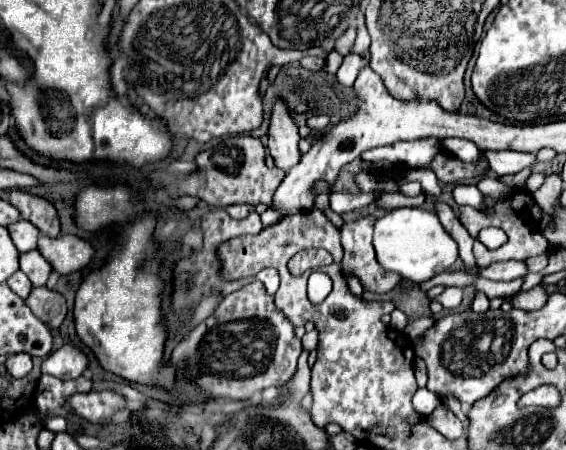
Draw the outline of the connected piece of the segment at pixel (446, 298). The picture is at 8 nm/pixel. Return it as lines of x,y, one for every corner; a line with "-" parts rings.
446,287
438,297
434,297
432,301
438,301
442,303
446,309
454,309
460,305
462,301
462,289
456,289
456,287

